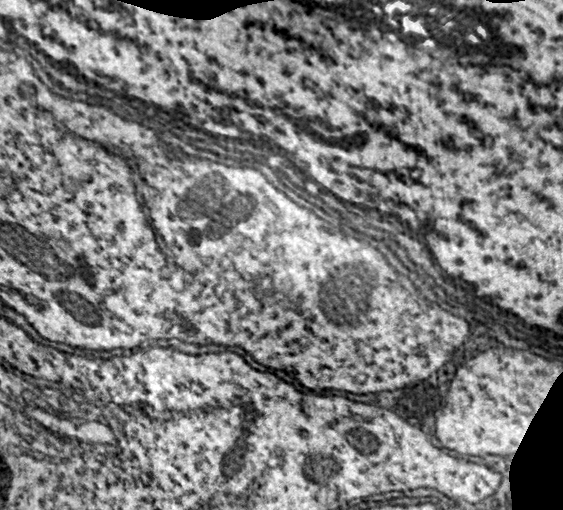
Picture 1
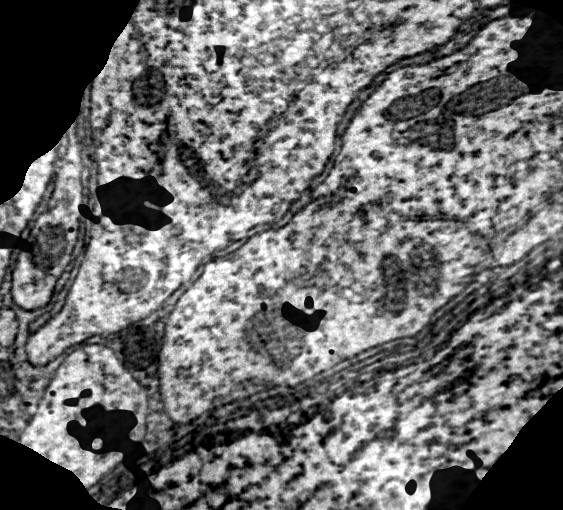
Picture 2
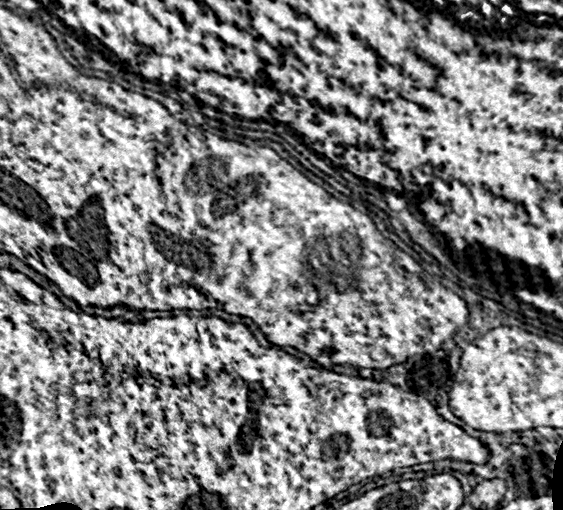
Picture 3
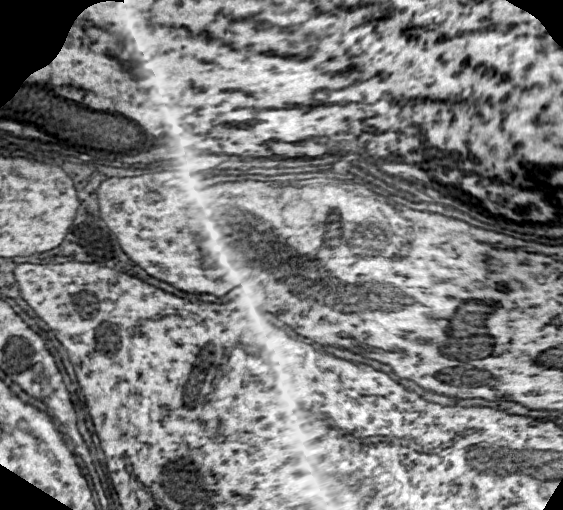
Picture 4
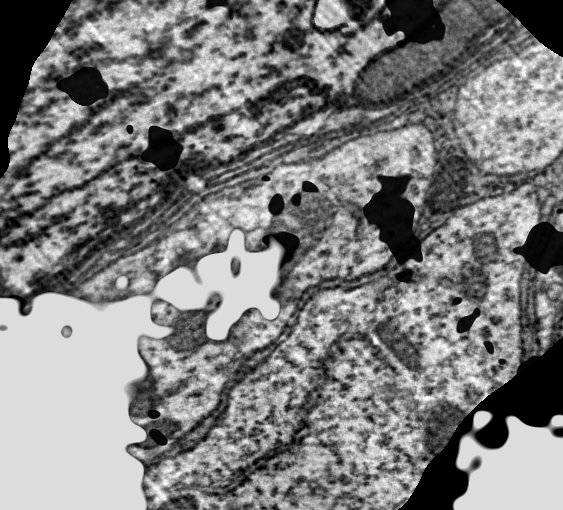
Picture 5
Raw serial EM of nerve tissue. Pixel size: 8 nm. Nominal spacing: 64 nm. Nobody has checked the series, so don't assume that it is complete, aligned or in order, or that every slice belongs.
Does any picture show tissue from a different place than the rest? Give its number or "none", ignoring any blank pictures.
none

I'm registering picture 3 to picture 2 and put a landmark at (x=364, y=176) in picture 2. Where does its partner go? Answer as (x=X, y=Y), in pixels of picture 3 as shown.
(x=163, y=277)

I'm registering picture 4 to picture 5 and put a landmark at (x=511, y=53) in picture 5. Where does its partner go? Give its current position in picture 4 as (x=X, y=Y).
(x=3, y=157)

